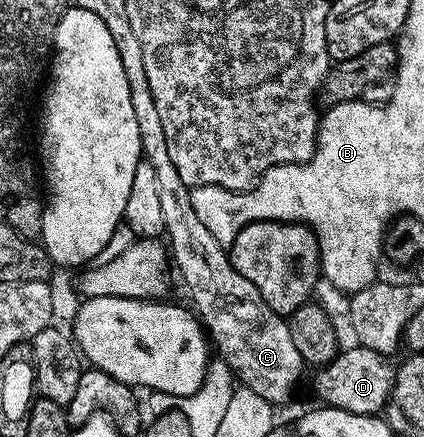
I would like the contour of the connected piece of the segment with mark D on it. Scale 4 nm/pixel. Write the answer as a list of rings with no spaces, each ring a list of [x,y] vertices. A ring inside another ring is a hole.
[[[362,345],[354,346],[348,351],[346,349],[340,350],[335,359],[314,372],[315,395],[319,398],[320,404],[328,407],[336,407],[342,411],[357,413],[358,415],[379,415],[391,399],[391,390],[395,385],[396,368],[393,363],[391,367],[392,360],[388,356],[379,355],[373,349]]]

